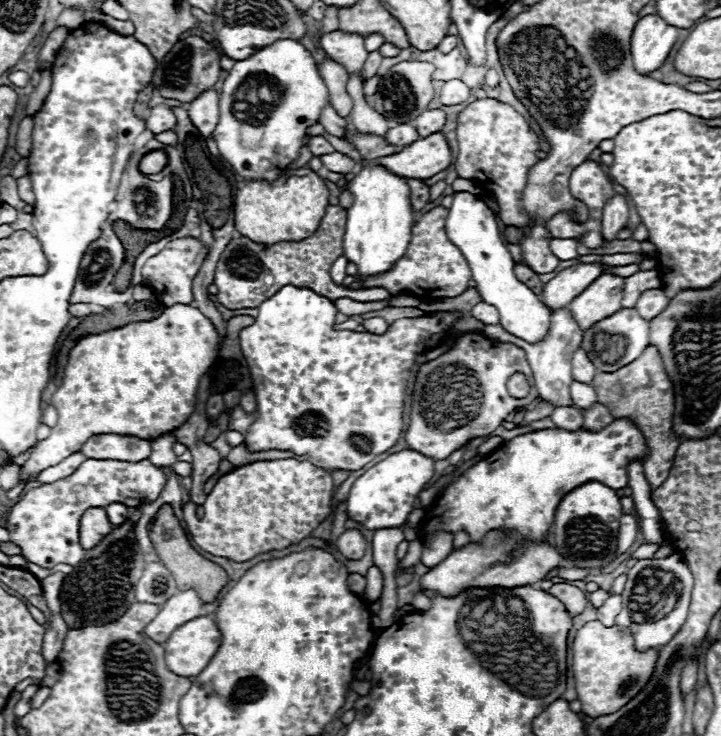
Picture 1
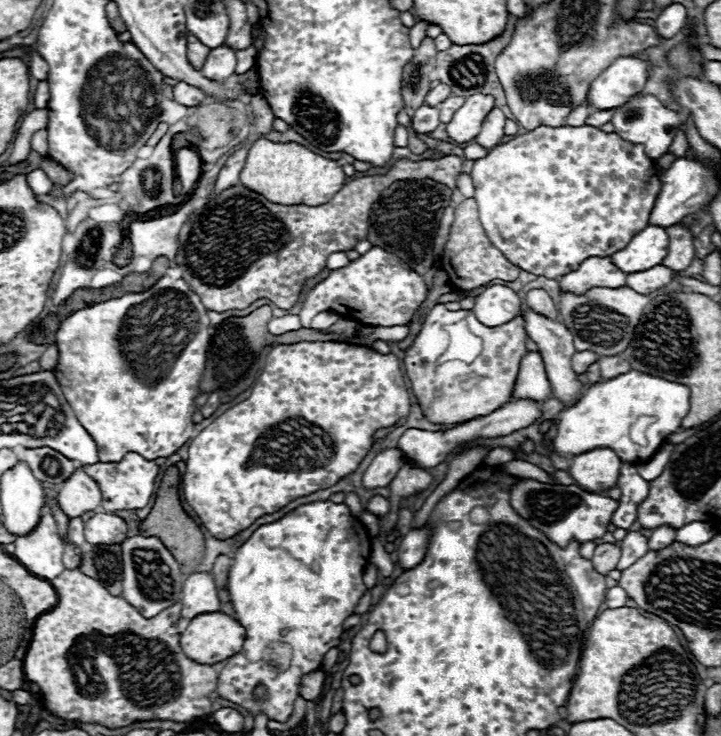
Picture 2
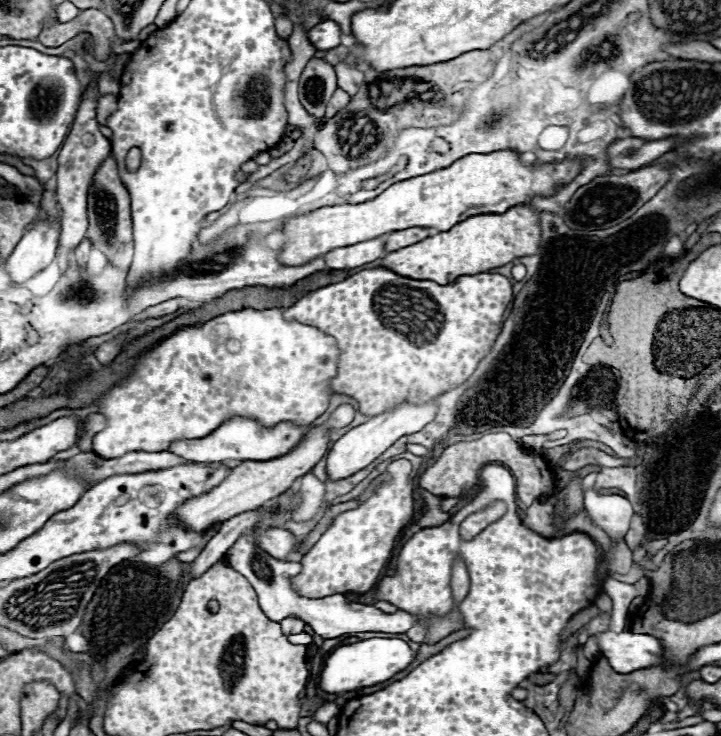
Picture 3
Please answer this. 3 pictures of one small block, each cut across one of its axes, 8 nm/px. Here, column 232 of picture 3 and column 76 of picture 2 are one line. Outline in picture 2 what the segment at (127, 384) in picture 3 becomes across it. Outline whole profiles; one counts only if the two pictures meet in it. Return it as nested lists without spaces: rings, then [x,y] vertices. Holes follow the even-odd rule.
[[[162,276],[146,292],[130,292],[130,294],[124,294],[120,298],[112,298],[112,300],[106,300],[106,302],[82,308],[82,310],[70,314],[66,320],[62,320],[60,328],[64,328],[64,330],[58,330],[58,334],[56,334],[58,362],[56,362],[56,368],[54,368],[54,376],[56,376],[56,380],[60,380],[58,384],[64,390],[64,396],[68,400],[68,404],[72,406],[74,414],[78,416],[78,422],[94,438],[94,442],[98,446],[100,462],[118,462],[118,460],[122,460],[122,456],[126,452],[138,452],[138,454],[142,454],[148,460],[166,458],[166,456],[174,454],[180,446],[184,446],[192,438],[192,428],[194,428],[192,414],[196,410],[194,398],[200,394],[198,384],[200,384],[200,378],[202,378],[202,372],[204,372],[204,362],[206,362],[207,350],[210,345],[210,331],[208,329],[216,328],[210,324],[208,311],[202,306],[198,294],[194,294],[184,280],[180,280],[180,278],[174,280],[170,276]]]

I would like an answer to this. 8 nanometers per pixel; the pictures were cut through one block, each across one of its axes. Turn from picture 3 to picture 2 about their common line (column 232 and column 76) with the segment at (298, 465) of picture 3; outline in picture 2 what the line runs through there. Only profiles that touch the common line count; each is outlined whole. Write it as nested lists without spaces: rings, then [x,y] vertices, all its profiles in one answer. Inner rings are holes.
[[[82,466],[76,468],[72,476],[58,488],[58,504],[70,518],[94,510],[96,506],[100,506],[100,500],[102,494],[96,480],[90,478]]]

